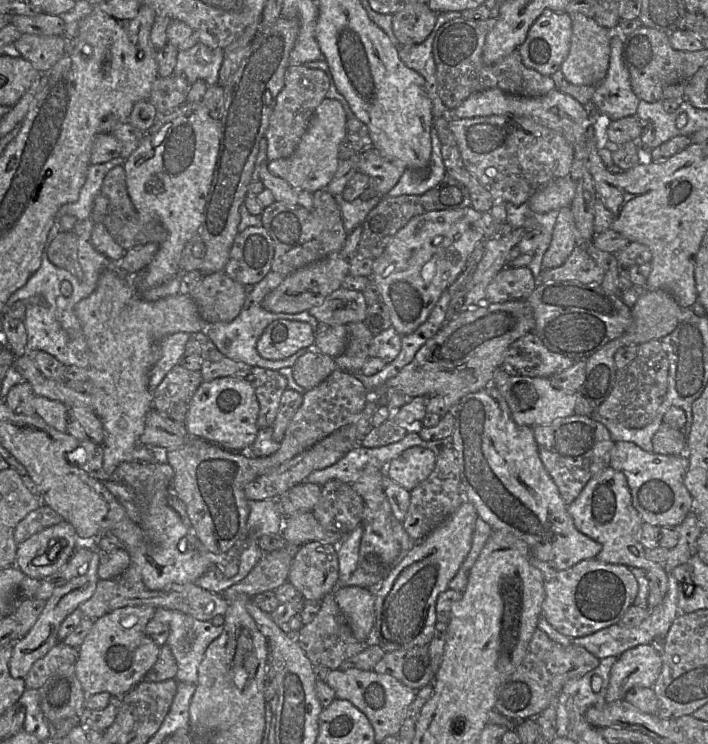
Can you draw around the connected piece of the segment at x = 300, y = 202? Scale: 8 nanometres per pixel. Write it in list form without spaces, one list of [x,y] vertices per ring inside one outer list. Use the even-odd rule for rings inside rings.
[[[264,163],[259,166],[258,179],[263,183],[266,189],[272,192],[276,202],[312,208],[313,193],[295,189],[282,178],[274,176],[269,172],[268,164]]]

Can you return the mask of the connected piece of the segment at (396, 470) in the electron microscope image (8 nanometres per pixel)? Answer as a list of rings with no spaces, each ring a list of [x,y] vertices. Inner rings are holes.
[[[416,446],[391,460],[385,474],[407,491],[412,491],[433,472],[437,455],[430,449]]]

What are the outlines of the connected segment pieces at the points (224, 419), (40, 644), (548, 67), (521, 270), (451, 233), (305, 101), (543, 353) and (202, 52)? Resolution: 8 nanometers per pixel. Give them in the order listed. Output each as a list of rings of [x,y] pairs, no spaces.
[[[224,377],[202,382],[193,394],[186,414],[185,427],[196,438],[231,451],[246,453],[254,443],[259,429],[259,404],[255,391],[245,378]]]
[[[96,547],[90,548],[89,551],[91,552],[90,560],[87,566],[79,567],[79,576],[53,591],[50,598],[46,600],[44,609],[34,626],[24,637],[14,643],[13,653],[9,660],[9,671],[13,678],[24,678],[32,665],[59,642],[57,633],[63,620],[93,595],[99,580],[98,567],[101,552]]]
[[[546,9],[532,24],[517,51],[526,67],[551,77],[568,56],[571,34],[569,14]]]
[[[506,265],[487,286],[485,301],[503,303],[525,300],[535,288],[533,274],[527,266],[513,268]]]
[[[474,208],[437,210],[413,217],[385,247],[382,255],[373,261],[371,280],[380,292],[380,300],[388,307],[393,328],[401,335],[416,331],[429,317],[442,293],[455,281],[467,259],[480,241],[484,241],[479,227],[482,213]]]
[[[290,65],[285,73],[285,85],[277,96],[264,138],[267,141],[268,162],[291,156],[306,132],[315,109],[326,98],[329,89],[327,74],[305,65]]]
[[[529,332],[510,345],[500,369],[510,376],[550,378],[576,361],[546,348],[541,339]]]
[[[200,42],[179,51],[174,75],[184,76],[190,85],[202,79],[208,86],[219,83],[219,70],[223,61],[222,48],[210,48]]]

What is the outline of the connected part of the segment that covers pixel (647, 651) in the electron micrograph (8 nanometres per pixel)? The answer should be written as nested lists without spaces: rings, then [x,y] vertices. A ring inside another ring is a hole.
[[[656,643],[642,644],[621,654],[610,671],[606,703],[624,699],[633,687],[652,688],[662,670],[661,648]]]

